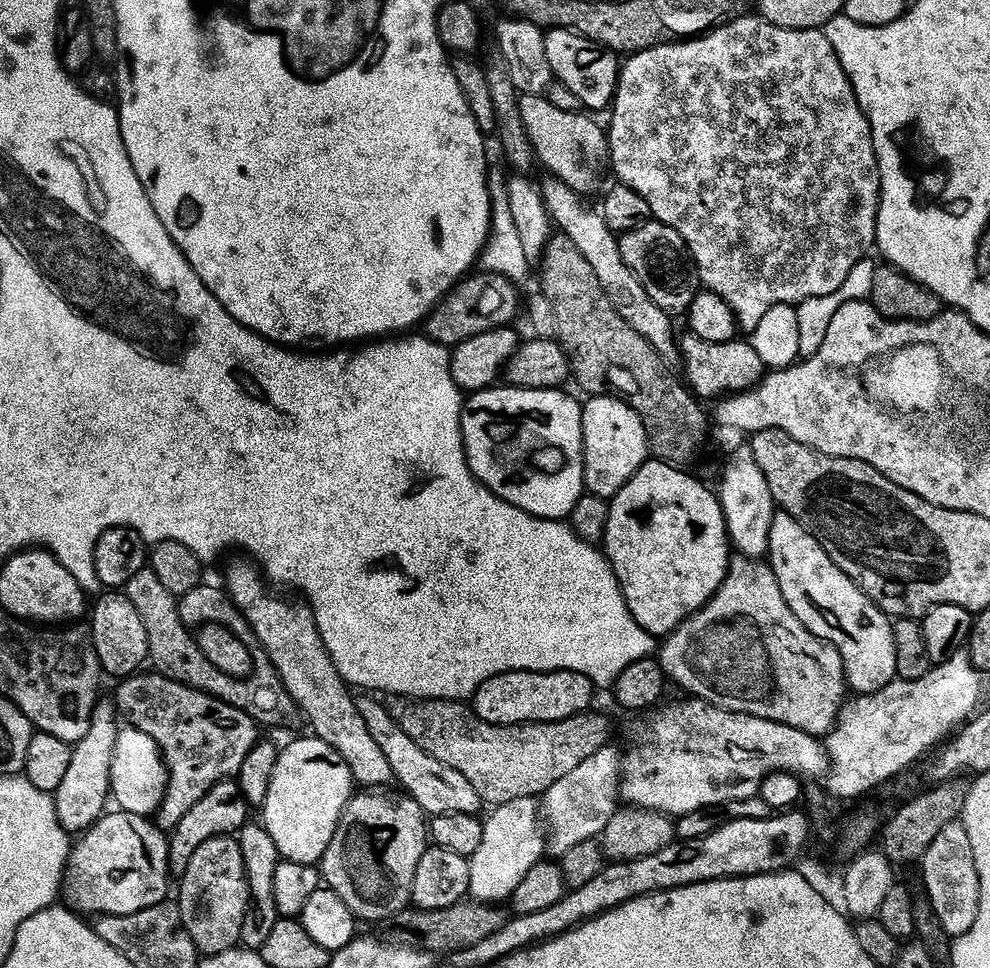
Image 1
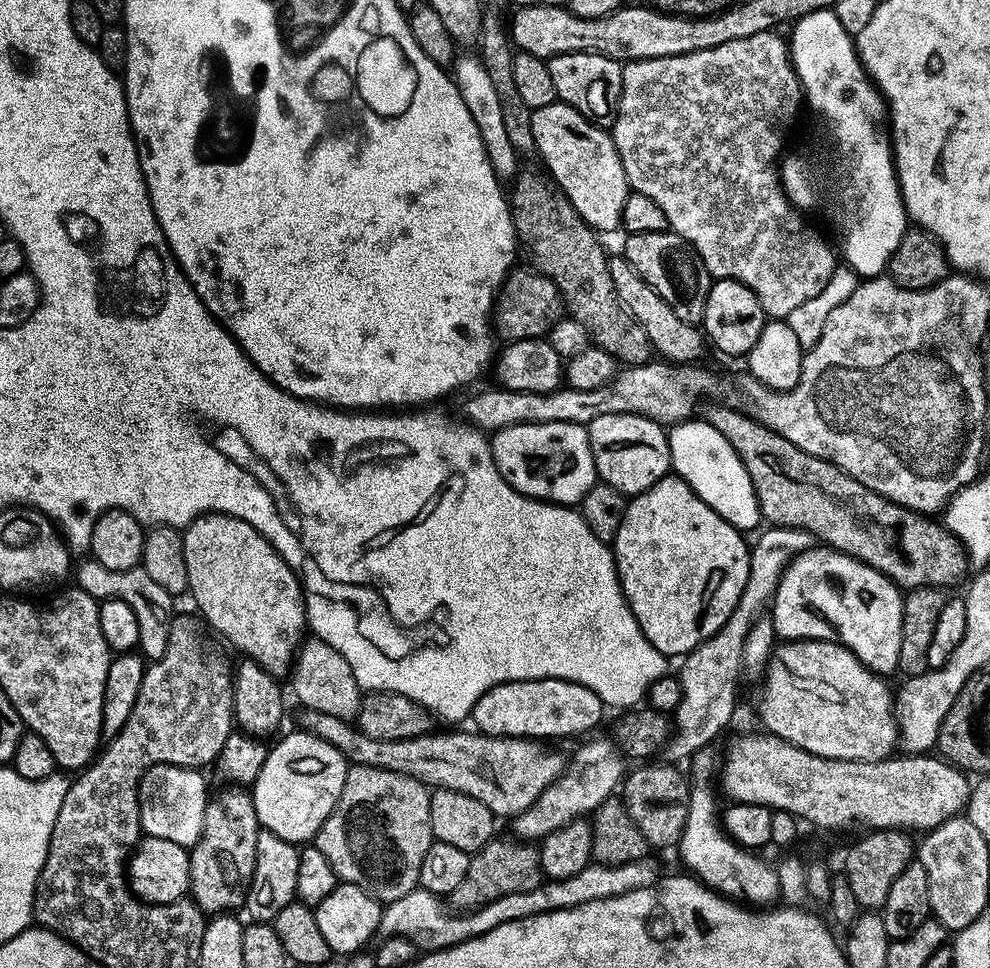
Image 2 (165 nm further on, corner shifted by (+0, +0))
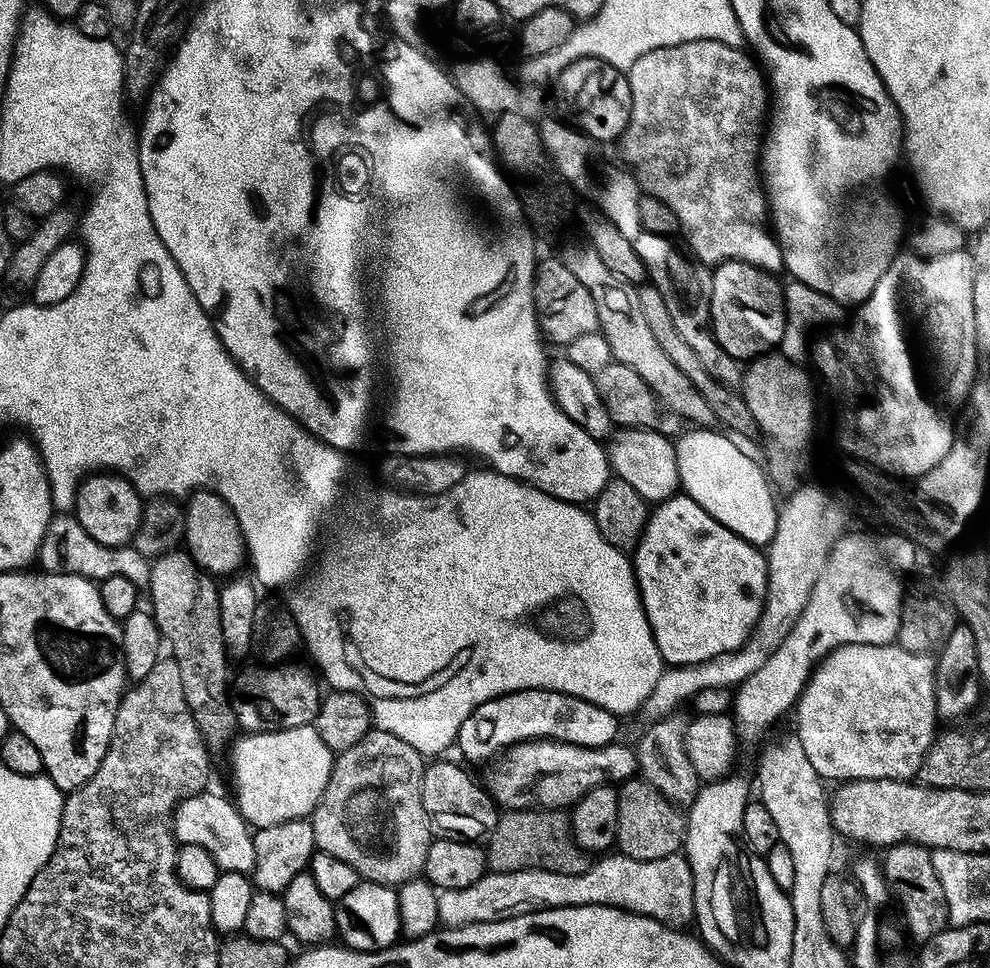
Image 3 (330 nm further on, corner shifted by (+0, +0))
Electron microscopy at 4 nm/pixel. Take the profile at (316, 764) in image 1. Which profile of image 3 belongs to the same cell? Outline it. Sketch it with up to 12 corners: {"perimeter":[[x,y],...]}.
{"perimeter":[[313,725],[241,735],[234,803],[253,829],[311,817],[334,754]]}

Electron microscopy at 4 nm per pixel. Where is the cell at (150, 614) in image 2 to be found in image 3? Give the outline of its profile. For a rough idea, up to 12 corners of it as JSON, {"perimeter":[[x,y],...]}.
{"perimeter":[[75,515],[48,523],[43,571],[147,585],[151,563],[127,544],[94,542]]}

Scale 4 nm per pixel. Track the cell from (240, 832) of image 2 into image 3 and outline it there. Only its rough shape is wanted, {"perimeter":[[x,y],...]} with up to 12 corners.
{"perimeter":[[151,561],[151,614],[209,749],[238,732],[217,581]]}

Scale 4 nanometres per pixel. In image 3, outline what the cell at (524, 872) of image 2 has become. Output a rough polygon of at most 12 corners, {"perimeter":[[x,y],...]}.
{"perimeter":[[567,811],[500,812],[486,840],[494,872],[589,866]]}

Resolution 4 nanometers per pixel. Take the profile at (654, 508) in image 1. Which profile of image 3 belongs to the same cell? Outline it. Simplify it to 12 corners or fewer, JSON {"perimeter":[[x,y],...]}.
{"perimeter":[[694,498],[630,556],[665,665],[736,652],[768,562]]}

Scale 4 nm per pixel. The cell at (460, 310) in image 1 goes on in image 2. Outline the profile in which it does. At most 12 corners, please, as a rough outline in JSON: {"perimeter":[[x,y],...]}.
{"perimeter":[[513,267],[492,309],[504,342],[539,340],[566,312],[558,286]]}

